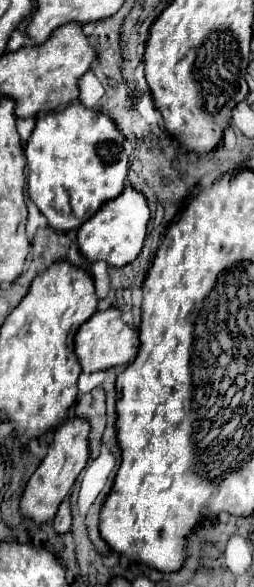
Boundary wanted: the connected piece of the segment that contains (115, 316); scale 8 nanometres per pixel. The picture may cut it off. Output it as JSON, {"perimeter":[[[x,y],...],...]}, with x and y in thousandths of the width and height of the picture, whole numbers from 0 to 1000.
{"perimeter":[[[421,525],[421,528],[374,532],[374,538],[350,542],[295,572],[295,603],[319,617],[327,634],[343,634],[343,637],[508,620],[531,613],[539,600],[547,600],[539,562],[524,555],[508,555],[500,549],[484,549],[469,525]]]}

